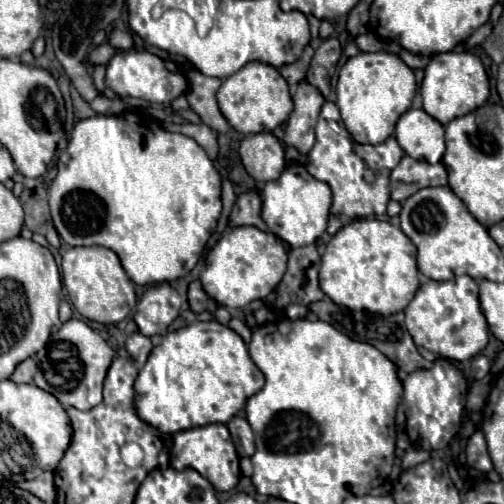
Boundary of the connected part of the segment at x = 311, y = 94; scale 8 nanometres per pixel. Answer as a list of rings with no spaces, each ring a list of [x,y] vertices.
[[[308,82],[298,84],[298,90],[294,94],[294,110],[286,120],[284,144],[294,146],[304,156],[312,150],[312,144],[316,142],[314,126],[322,104],[324,96],[318,88],[310,86]]]

